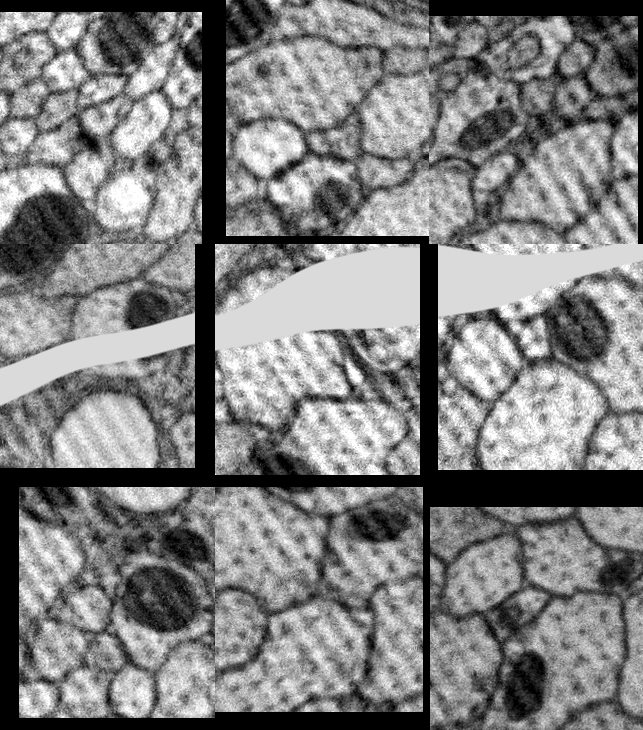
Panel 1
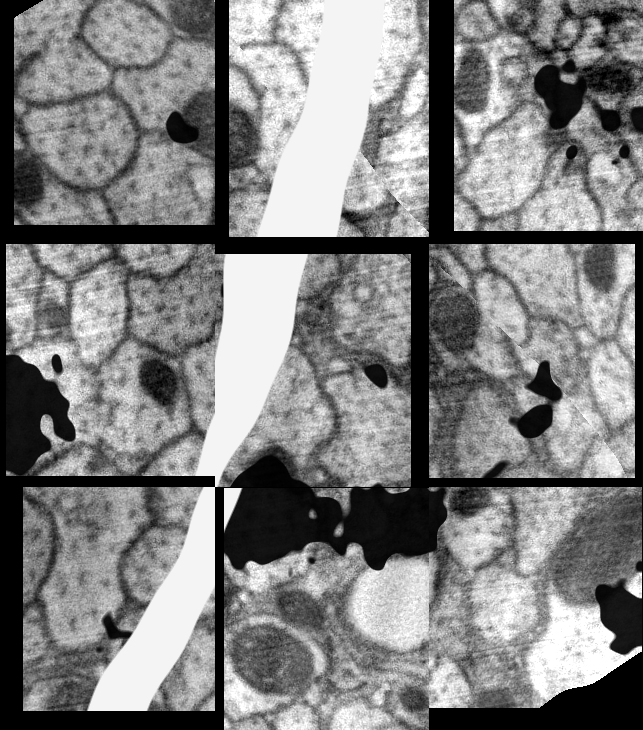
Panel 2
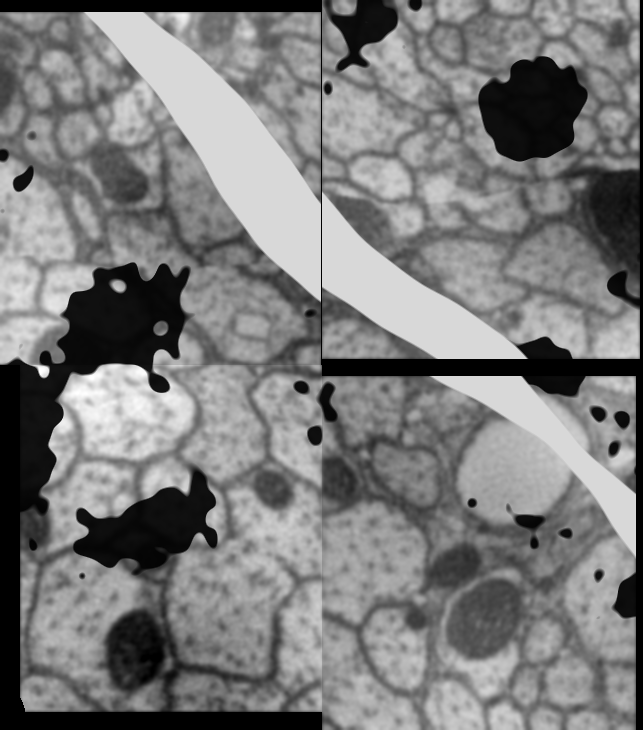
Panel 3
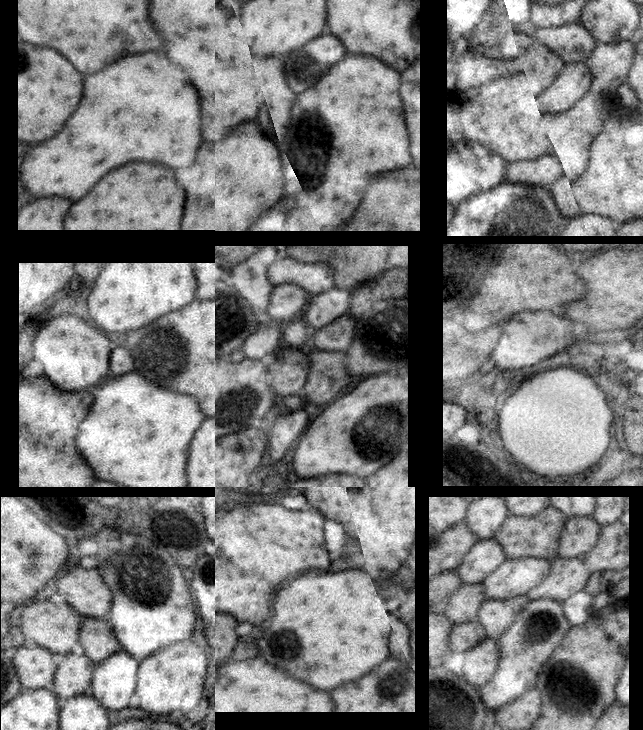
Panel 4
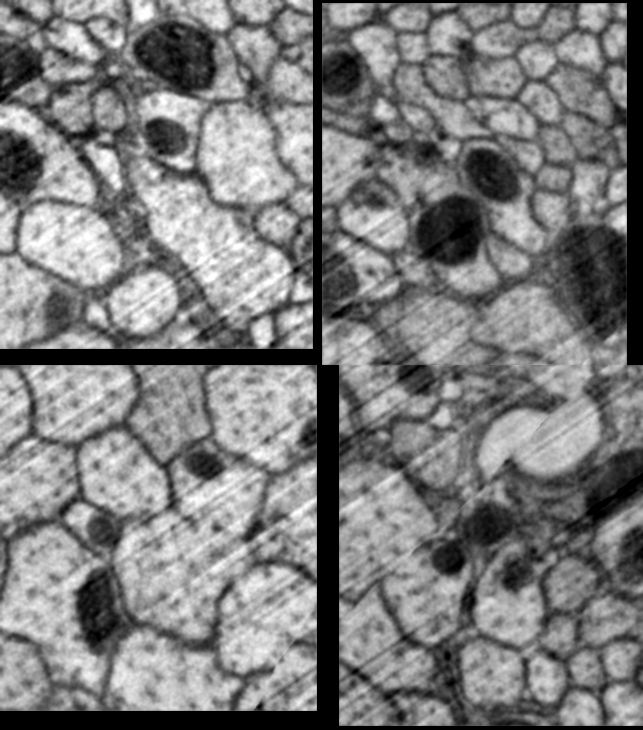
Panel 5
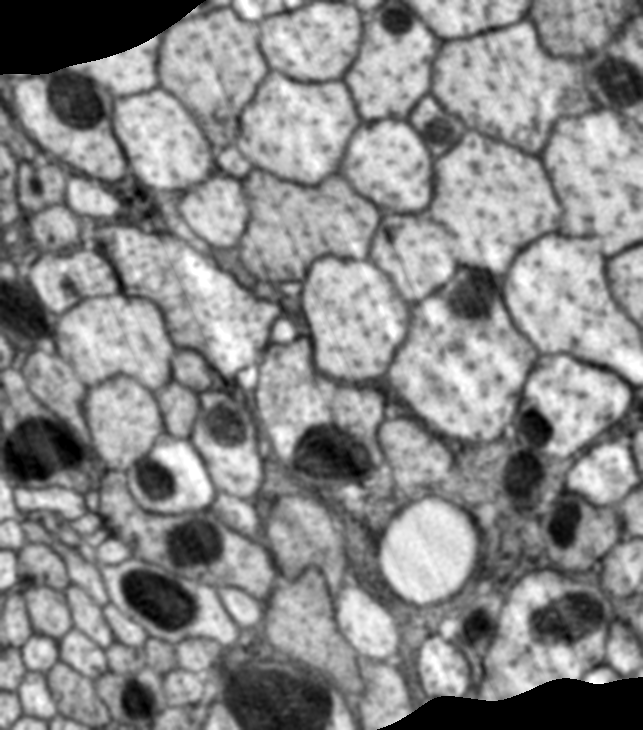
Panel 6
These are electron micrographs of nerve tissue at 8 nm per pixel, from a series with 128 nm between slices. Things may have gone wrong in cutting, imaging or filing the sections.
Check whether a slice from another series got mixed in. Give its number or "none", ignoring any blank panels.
none

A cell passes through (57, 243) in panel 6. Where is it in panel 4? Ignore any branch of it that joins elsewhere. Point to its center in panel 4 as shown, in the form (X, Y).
(288, 375)

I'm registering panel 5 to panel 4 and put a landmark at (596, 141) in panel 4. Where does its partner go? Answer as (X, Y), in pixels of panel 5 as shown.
(265, 126)

